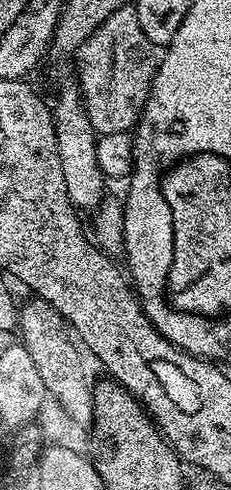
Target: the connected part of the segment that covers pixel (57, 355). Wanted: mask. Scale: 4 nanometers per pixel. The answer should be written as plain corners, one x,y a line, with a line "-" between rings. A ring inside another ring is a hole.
34,297
32,301
20,307
18,322
24,326
25,340
29,343
33,362
41,370
45,382
53,387
62,402
66,402
66,410
69,410
78,421
85,422
86,418
89,418
87,372
80,359
77,359
77,354
73,353
73,348
69,346
68,339
73,335
71,327
65,321
65,317
55,312
55,308
51,308
51,304
38,297

